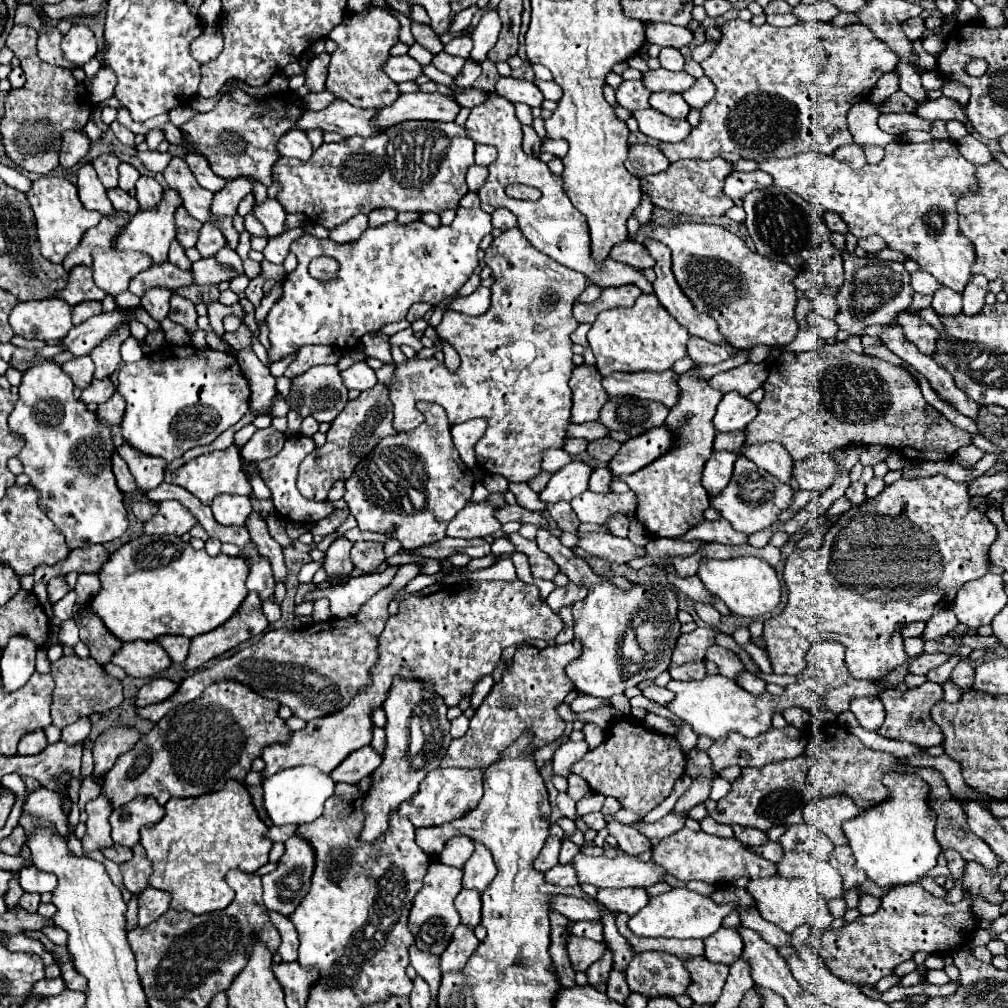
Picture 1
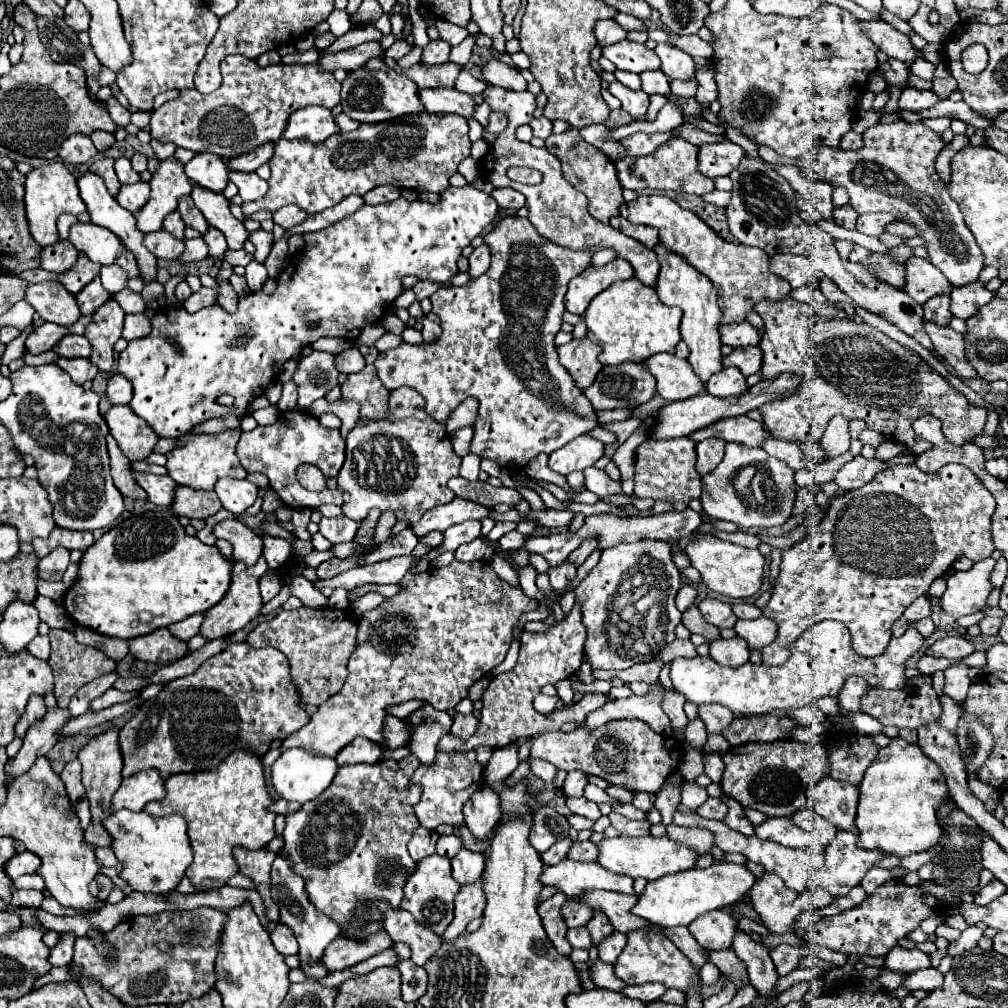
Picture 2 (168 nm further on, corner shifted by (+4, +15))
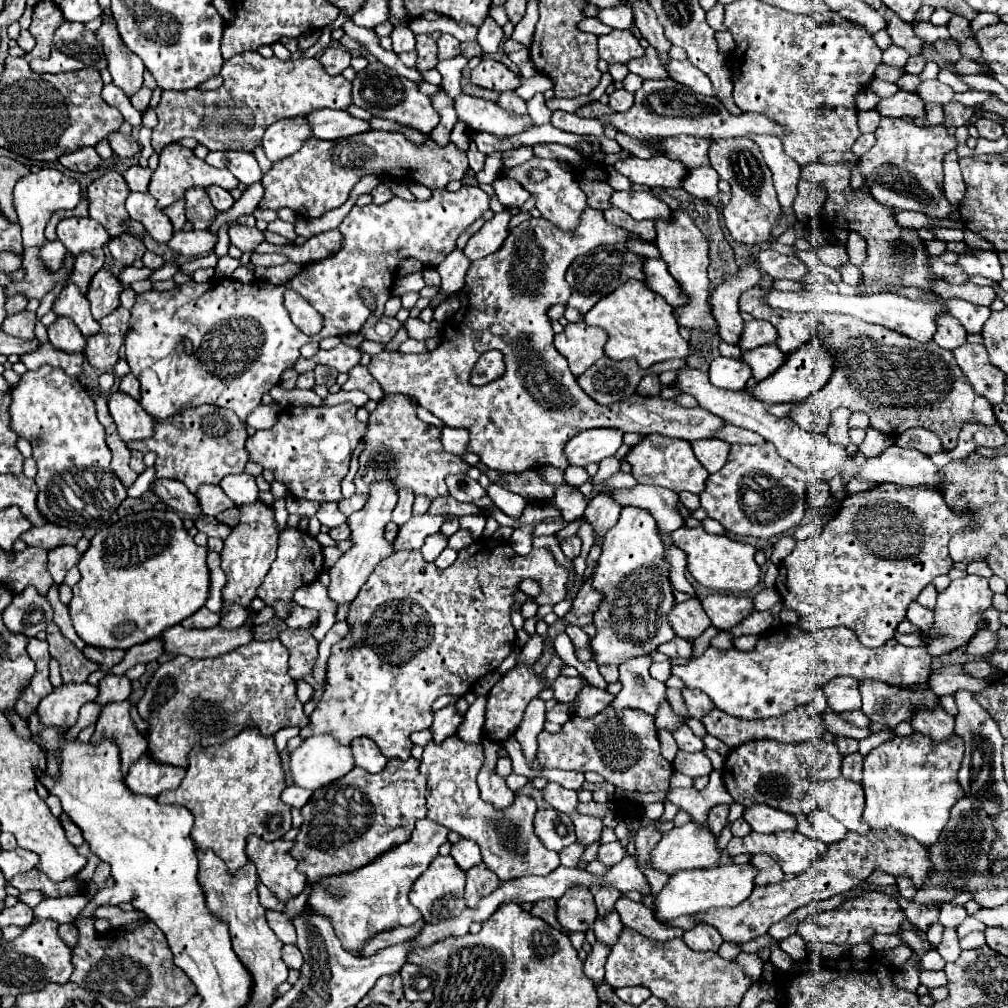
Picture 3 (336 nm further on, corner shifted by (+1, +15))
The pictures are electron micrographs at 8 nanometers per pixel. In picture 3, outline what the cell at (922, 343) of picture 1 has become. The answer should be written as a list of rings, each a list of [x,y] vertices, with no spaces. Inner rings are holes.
[[[965,343],[961,349],[953,349],[957,365],[973,385],[975,393],[985,397],[991,405],[997,405],[1005,397],[1005,373],[989,363],[983,345]]]

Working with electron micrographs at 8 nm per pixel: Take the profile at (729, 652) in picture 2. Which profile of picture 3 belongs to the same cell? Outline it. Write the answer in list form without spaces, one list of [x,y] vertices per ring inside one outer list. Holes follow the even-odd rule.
[[[743,635],[743,637],[733,639],[735,649],[741,649],[741,651],[749,651],[749,649],[753,649],[755,643],[757,643],[757,635]]]

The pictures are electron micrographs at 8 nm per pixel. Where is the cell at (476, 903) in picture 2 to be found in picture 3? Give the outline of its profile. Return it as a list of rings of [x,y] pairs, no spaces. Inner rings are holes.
[[[483,863],[469,869],[467,885],[465,885],[467,909],[477,909],[481,897],[487,897],[487,893],[493,893],[493,889],[497,889],[497,885],[501,885],[499,877],[493,871],[489,871]]]

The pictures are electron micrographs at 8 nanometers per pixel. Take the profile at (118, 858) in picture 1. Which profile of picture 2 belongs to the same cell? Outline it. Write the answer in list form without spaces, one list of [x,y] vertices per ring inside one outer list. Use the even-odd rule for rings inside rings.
[[[90,823],[88,829],[84,831],[84,841],[94,845],[94,847],[108,847],[110,845],[110,835],[102,827],[102,823]]]

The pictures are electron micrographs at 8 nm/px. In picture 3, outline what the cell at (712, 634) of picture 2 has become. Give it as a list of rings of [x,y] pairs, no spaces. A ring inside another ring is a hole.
[[[689,599],[685,603],[677,603],[669,613],[669,621],[677,633],[677,637],[695,639],[699,637],[709,625],[709,615],[701,609],[699,599]]]

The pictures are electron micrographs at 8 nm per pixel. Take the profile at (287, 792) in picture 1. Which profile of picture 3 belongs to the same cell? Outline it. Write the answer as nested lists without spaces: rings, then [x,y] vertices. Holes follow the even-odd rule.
[[[315,735],[305,739],[289,759],[293,783],[297,787],[315,791],[337,781],[355,767],[351,749],[339,745],[329,735]]]

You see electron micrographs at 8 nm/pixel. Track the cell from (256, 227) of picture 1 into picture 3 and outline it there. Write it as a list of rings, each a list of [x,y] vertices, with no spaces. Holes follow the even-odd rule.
[[[375,129],[337,141],[319,141],[309,137],[297,153],[273,163],[273,169],[263,175],[261,183],[265,195],[259,209],[277,211],[289,207],[301,217],[321,217],[323,213],[341,207],[349,199],[355,183],[365,175],[377,175],[395,183],[421,183],[429,189],[441,189],[453,179],[463,179],[467,169],[469,163],[463,149],[459,149],[455,143],[441,147],[431,141],[429,135],[425,135],[423,143],[411,143],[401,131],[383,133]]]

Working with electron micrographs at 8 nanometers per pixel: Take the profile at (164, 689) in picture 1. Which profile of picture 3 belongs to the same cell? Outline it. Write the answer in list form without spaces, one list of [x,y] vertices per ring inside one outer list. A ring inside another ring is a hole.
[[[107,675],[105,681],[99,683],[97,703],[115,703],[125,701],[131,695],[131,681],[125,675]]]

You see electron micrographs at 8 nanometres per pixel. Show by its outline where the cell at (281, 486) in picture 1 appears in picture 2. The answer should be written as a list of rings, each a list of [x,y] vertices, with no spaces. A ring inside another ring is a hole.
[[[292,409],[292,411],[280,413],[274,425],[262,425],[262,427],[258,425],[254,431],[242,433],[236,447],[236,455],[248,473],[254,473],[254,471],[264,473],[270,481],[270,487],[278,491],[278,495],[288,507],[304,509],[304,507],[316,507],[322,503],[332,503],[332,505],[344,503],[342,491],[324,489],[320,493],[314,493],[304,489],[296,477],[296,469],[300,465],[316,465],[324,473],[324,477],[336,477],[344,465],[344,449],[346,449],[346,441],[342,439],[340,429],[322,427],[318,417],[314,417],[312,413]]]

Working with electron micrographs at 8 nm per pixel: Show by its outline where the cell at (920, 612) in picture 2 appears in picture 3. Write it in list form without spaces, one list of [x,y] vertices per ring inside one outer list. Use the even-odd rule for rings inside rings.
[[[927,585],[927,587],[921,591],[921,595],[917,597],[917,601],[919,601],[923,607],[933,609],[933,607],[935,607],[935,597],[937,597],[935,587],[933,587],[933,585]]]

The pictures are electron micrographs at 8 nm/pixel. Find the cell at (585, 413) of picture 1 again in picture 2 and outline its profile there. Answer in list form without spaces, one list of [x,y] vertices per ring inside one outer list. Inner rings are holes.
[[[588,337],[572,339],[570,343],[558,347],[560,363],[568,369],[578,389],[582,391],[592,385],[594,375],[598,375],[598,371],[602,369],[602,363],[598,361],[598,353],[602,353],[602,349],[596,343],[592,343]]]

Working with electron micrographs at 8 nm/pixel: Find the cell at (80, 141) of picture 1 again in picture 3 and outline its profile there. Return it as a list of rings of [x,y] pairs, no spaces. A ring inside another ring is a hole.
[[[87,147],[87,149],[75,149],[73,153],[63,153],[59,157],[59,163],[67,169],[73,169],[73,171],[81,171],[81,173],[87,173],[87,171],[93,171],[97,165],[99,165],[101,157],[97,155],[95,147]]]

